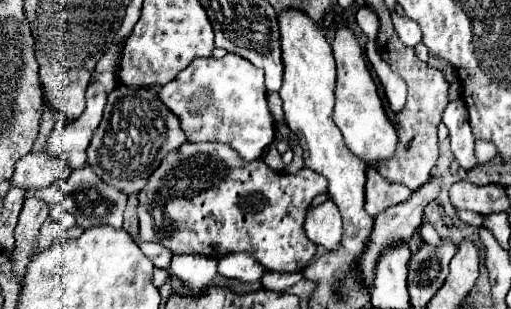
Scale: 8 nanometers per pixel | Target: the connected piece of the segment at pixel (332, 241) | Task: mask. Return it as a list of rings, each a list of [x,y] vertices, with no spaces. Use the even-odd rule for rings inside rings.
[[[325,200],[321,206],[313,208],[309,216],[305,218],[305,234],[315,244],[337,250],[339,242],[343,238],[343,226],[341,226],[341,214],[335,204]]]

